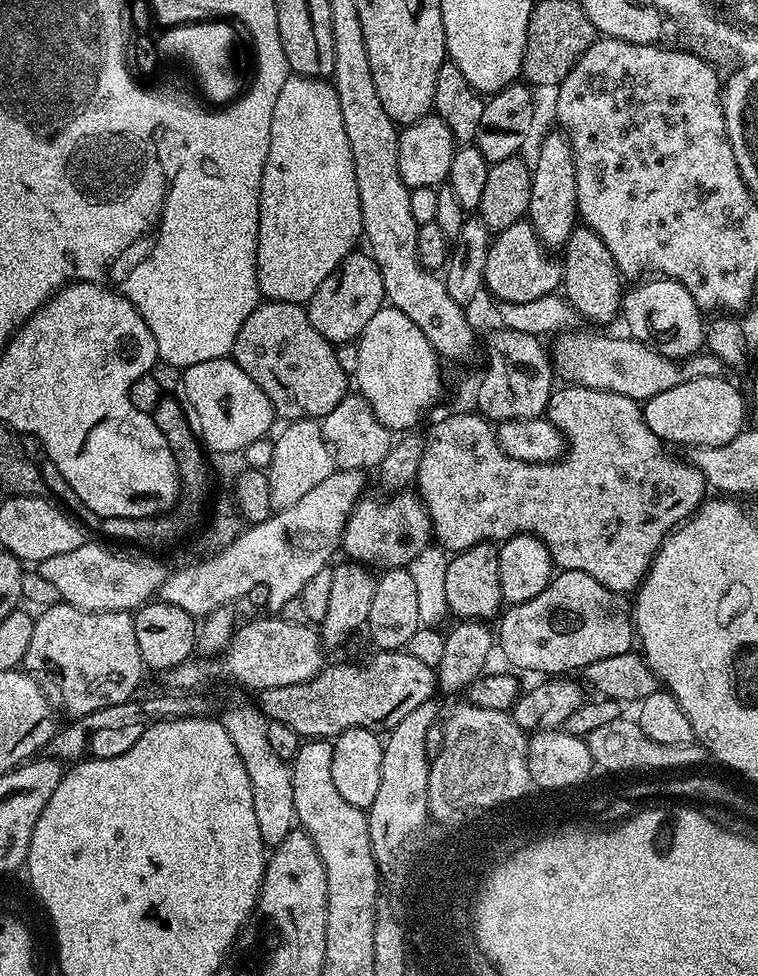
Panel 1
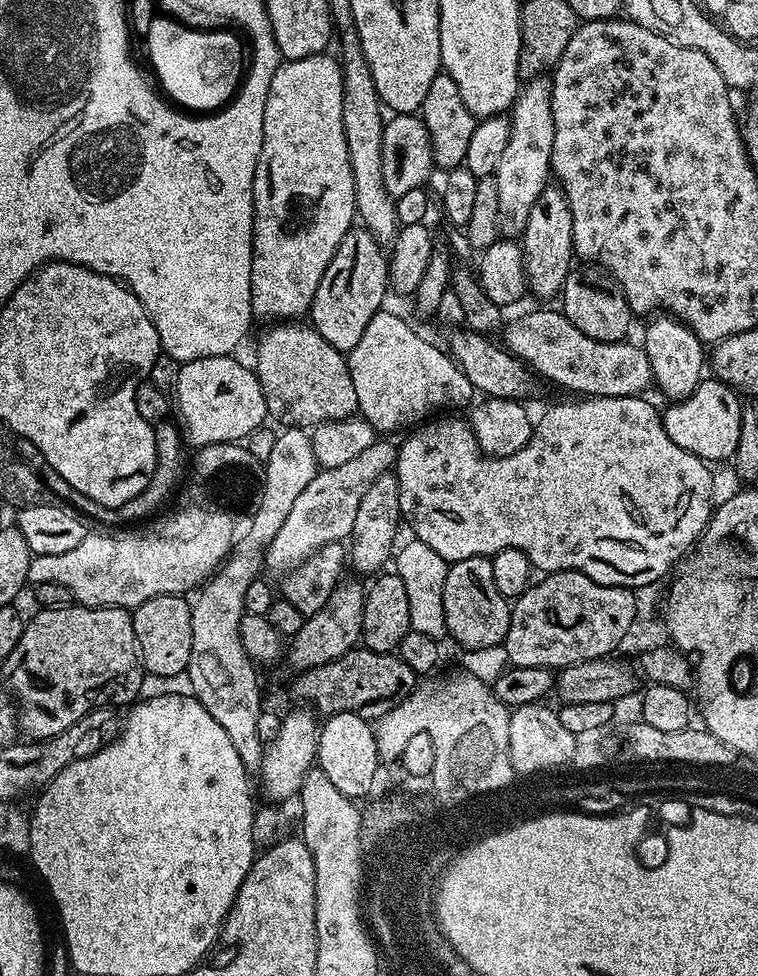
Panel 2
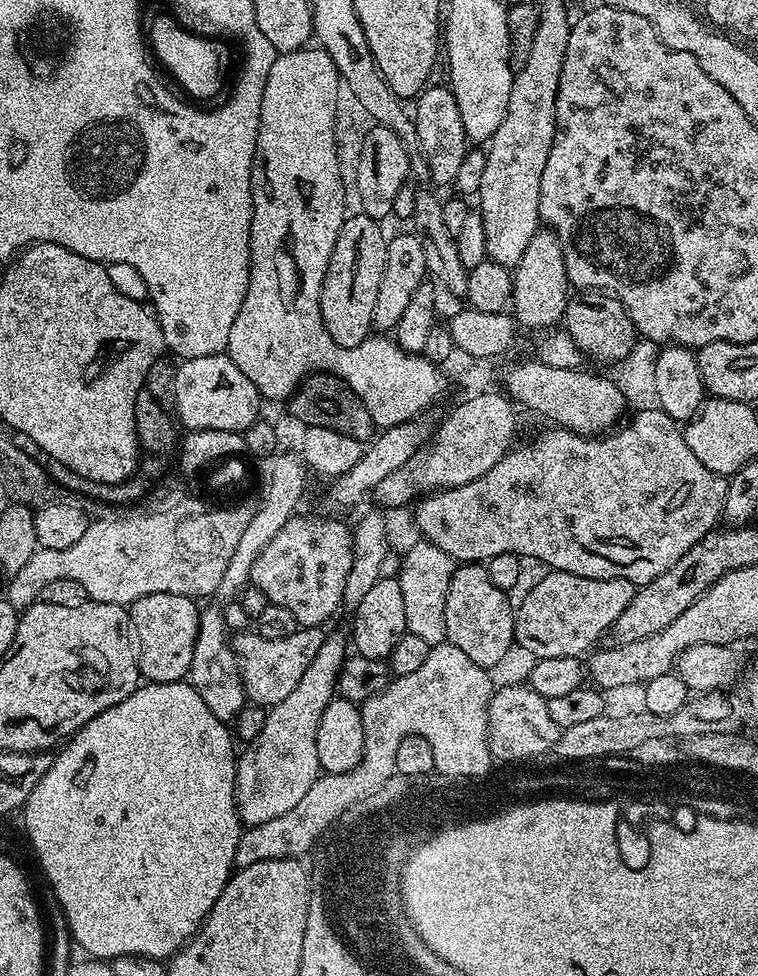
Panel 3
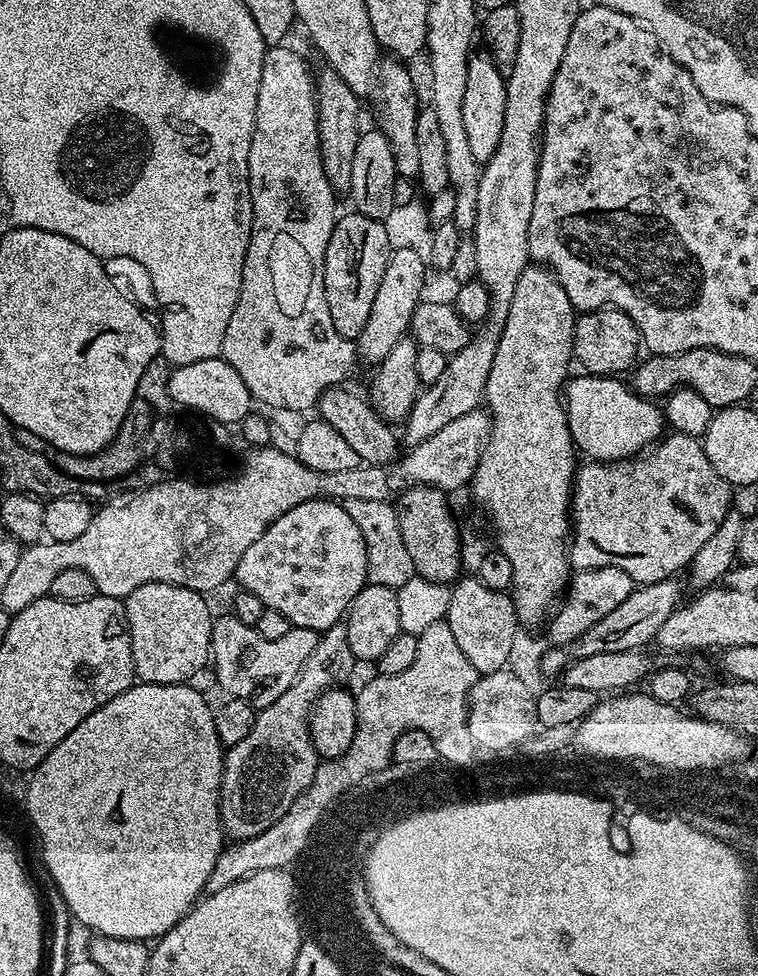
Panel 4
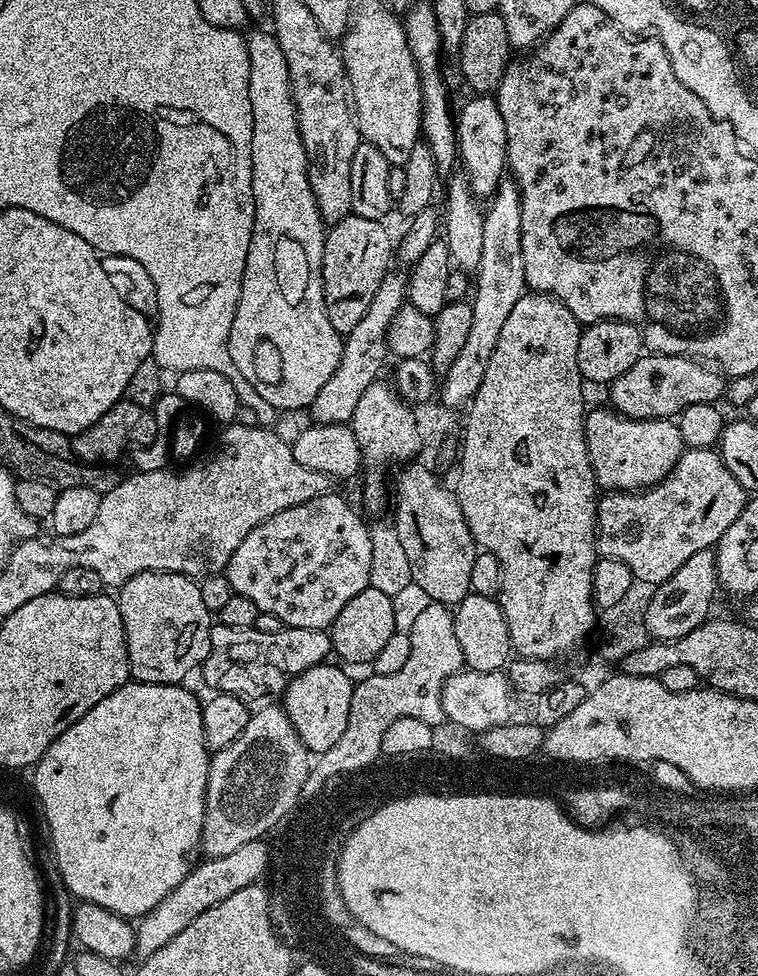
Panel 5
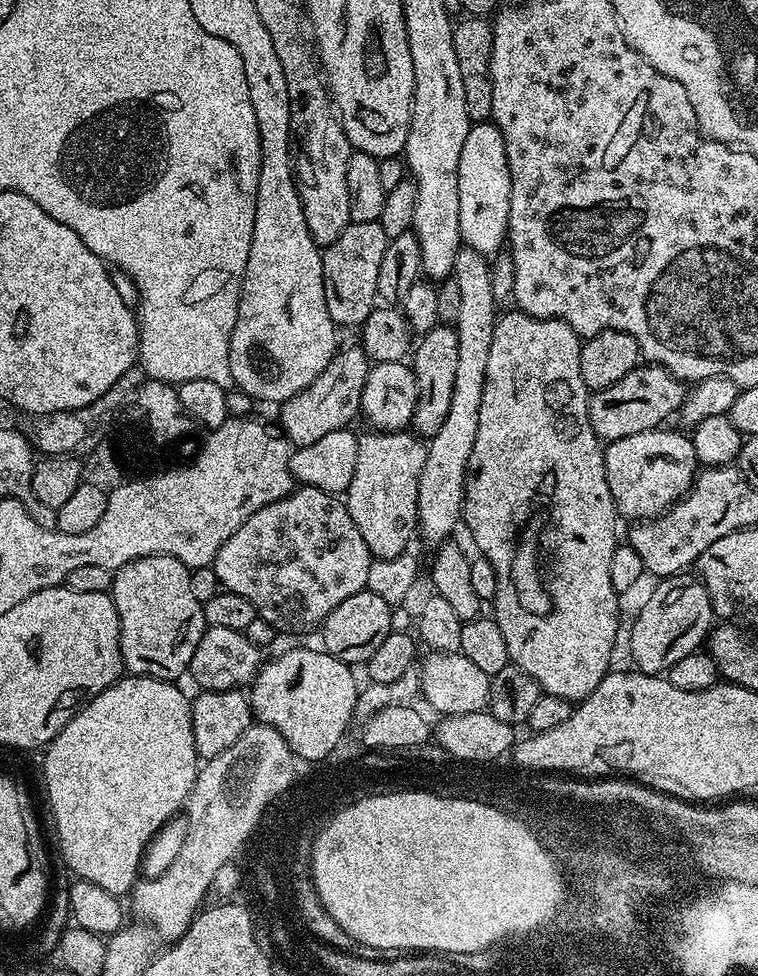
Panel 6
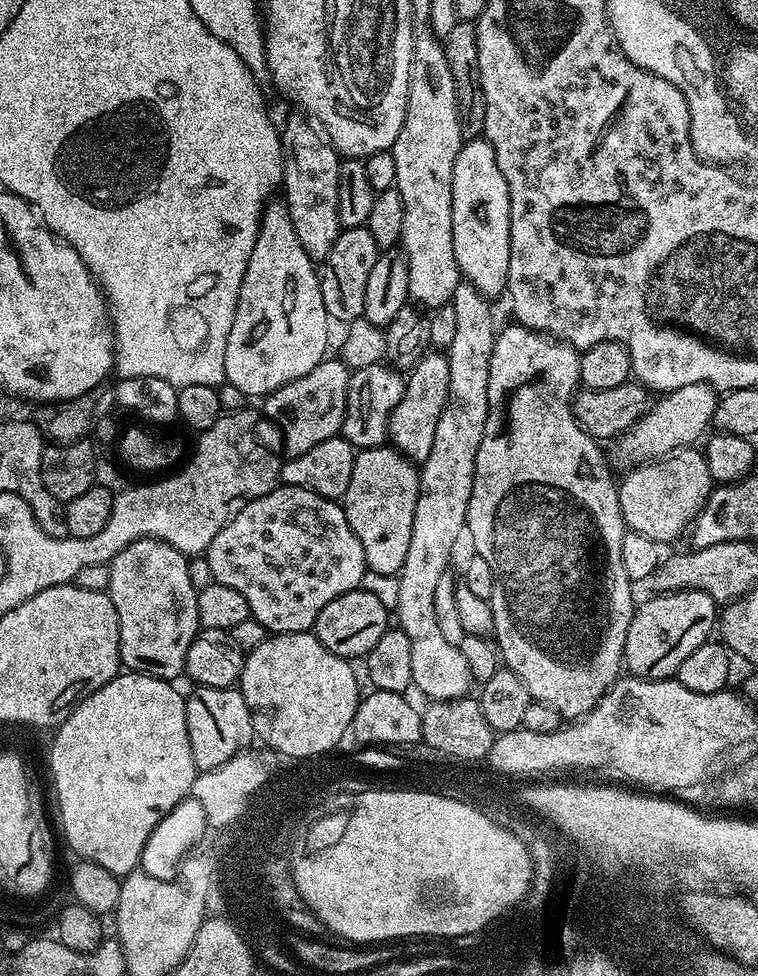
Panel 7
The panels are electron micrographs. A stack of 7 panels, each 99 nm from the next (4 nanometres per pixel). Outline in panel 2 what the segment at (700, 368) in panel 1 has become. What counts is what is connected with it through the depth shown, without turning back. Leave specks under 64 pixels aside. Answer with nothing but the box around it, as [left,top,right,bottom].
[506,306,653,396]

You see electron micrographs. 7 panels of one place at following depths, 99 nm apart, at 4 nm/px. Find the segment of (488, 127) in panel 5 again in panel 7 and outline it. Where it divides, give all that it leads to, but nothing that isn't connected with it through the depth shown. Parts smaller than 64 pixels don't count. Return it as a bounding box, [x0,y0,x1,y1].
[452,138,510,297]

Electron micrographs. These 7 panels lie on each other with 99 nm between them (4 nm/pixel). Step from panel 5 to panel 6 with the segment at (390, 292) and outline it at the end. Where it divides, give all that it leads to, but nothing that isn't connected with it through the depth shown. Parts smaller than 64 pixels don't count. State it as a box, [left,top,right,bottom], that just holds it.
[279,346,370,448]

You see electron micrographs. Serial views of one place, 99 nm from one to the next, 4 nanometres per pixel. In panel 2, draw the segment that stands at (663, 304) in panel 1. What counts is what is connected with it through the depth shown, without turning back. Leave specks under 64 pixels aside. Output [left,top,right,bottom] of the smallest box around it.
[642,314,706,401]

